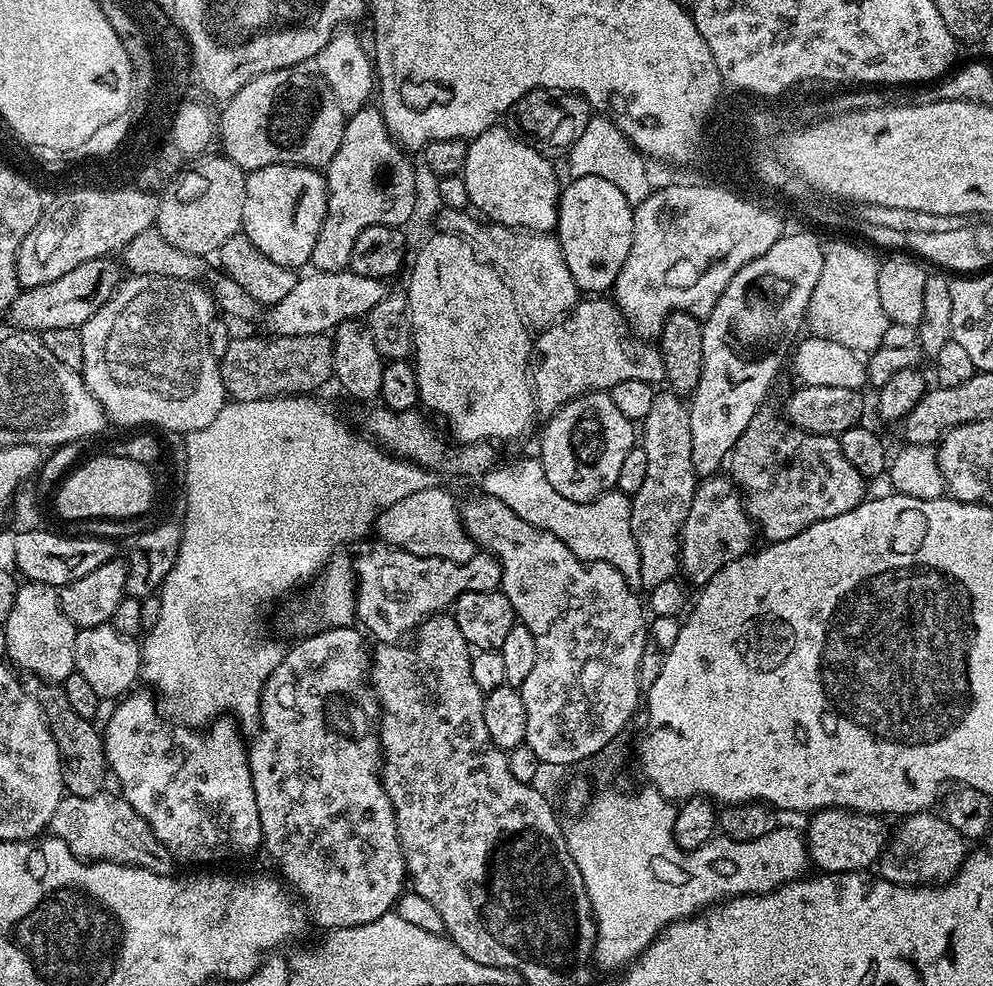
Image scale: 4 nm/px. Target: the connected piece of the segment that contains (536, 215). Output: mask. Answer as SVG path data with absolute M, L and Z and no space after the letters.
M500 127L487 128L482 134L468 140L468 153L462 173L466 182L468 203L481 217L487 218L493 224L522 228L526 232L551 233L556 226L562 191L561 181L556 181L556 172L552 169L553 161L519 139L511 127Z

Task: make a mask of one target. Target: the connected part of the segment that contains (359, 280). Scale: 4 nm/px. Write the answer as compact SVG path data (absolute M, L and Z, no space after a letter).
M308 270L297 279L294 290L290 290L290 294L286 294L286 298L282 298L282 302L271 305L271 307L263 313L262 321L264 320L265 326L269 328L267 331L271 333L272 336L328 334L335 330L342 322L367 317L368 312L374 310L374 306L378 306L378 302L382 302L382 298L385 294L385 281L375 280L374 278L362 278L362 274L354 274L351 270L342 272L318 272Z

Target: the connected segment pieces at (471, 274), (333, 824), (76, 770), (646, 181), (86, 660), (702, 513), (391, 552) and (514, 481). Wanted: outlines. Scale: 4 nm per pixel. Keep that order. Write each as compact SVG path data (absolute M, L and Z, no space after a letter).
M436 232L416 252L416 261L412 264L412 273L408 276L408 317L412 323L412 350L414 353L414 367L418 378L418 394L420 404L429 413L437 412L448 419L448 428L457 436L460 444L478 444L481 442L497 442L496 440L516 440L524 436L532 428L532 419L537 419L536 394L530 379L530 357L532 354L532 340L528 332L530 328L520 315L516 306L516 298L512 294L509 281L501 276L491 264L477 256L472 246L460 236L450 232Z
M359 627L331 628L325 632L316 632L312 636L297 639L293 648L284 653L282 662L274 666L270 678L266 678L264 689L260 691L260 722L258 731L248 748L248 765L254 782L254 794L258 802L258 818L262 826L263 851L272 855L274 863L280 867L279 875L294 889L295 895L304 899L312 920L323 930L362 926L366 922L374 922L388 912L393 911L396 901L406 888L404 855L400 849L400 839L396 829L396 819L390 798L384 789L381 776L382 753L380 751L380 733L374 713L377 711L376 694L372 691L366 673L370 668L370 648L364 645L366 636Z
M56 682L43 685L41 692L35 697L40 709L48 719L50 734L54 734L54 742L58 742L58 754L64 771L64 786L69 796L97 796L105 791L104 779L109 779L108 759L104 757L104 738L101 729L82 714L77 714L66 699L63 687Z
M594 114L589 117L587 126L579 135L578 142L566 153L568 160L568 176L571 179L578 177L600 177L611 182L626 195L632 205L641 204L654 190L654 183L646 168L647 159L643 153L637 151L629 140L618 130L608 116Z
M111 622L81 628L74 638L74 662L78 674L94 689L101 701L119 701L137 687L142 676L142 644L135 636L118 634Z
M724 474L703 477L697 483L694 502L690 502L690 514L686 514L680 531L680 572L683 579L689 585L707 584L714 573L722 570L722 566L734 562L739 556L748 555L753 547L752 532L754 536L754 525L744 511L740 489Z
M377 543L376 548L364 552L354 560L354 579L356 582L356 620L362 625L363 631L372 636L380 644L399 644L404 635L415 633L420 623L429 616L443 613L455 605L456 599L463 592L496 590L500 588L500 564L490 552L477 551L476 555L464 564L455 564L446 558L430 558L410 554L401 548L389 548L388 545Z
M538 458L520 460L508 468L505 476L500 476L496 484L499 491L514 502L517 514L526 522L538 526L547 532L553 532L573 554L585 562L601 560L614 570L618 570L628 579L628 583L636 586L640 582L640 551L634 542L634 534L630 526L629 497L619 490L605 492L597 500L585 504L570 502L570 498L562 498L550 482L546 482L546 474L542 462Z

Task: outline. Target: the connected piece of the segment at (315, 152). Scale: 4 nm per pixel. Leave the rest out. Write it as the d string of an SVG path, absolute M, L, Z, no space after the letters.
M299 67L283 68L255 76L248 83L248 88L232 101L231 108L225 113L224 125L218 129L218 142L223 155L234 156L240 164L246 166L245 173L258 170L262 166L278 166L279 164L297 164L303 168L317 170L327 169L328 163L338 154L338 146L342 142L346 113L338 107L334 94L324 84L319 75L311 71L300 72Z

